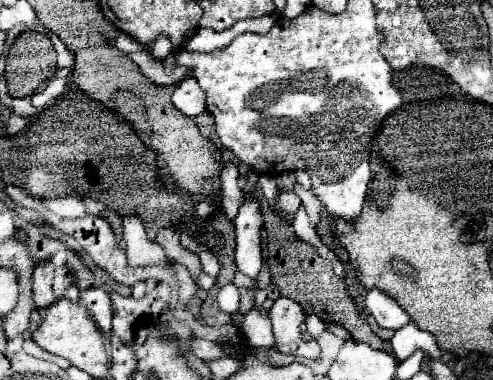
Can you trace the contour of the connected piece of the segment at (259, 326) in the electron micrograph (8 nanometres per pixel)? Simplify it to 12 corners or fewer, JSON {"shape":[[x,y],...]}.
{"shape":[[257,288],[254,307],[240,333],[248,345],[275,345],[269,315],[263,313],[266,289]]}

